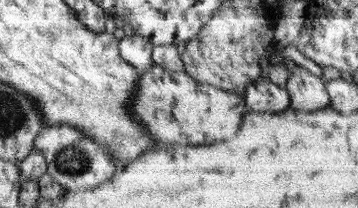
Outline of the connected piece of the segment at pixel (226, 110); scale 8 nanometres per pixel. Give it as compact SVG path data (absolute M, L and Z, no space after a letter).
M158 64L141 74L139 89L131 110L157 141L157 145L184 146L212 145L218 141L232 139L242 127L247 112L245 96L202 83L184 71L172 71Z

